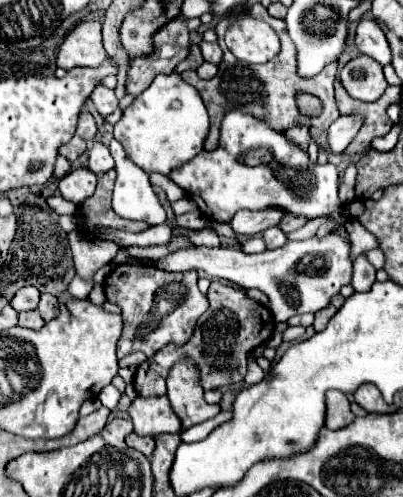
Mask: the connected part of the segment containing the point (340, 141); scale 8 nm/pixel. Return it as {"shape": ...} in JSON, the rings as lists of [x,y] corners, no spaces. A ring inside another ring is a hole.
{"shape":[[[340,115],[328,129],[328,149],[332,153],[344,153],[350,141],[356,137],[360,127],[364,125],[364,115]]]}

